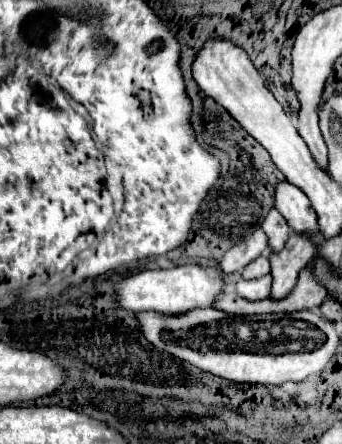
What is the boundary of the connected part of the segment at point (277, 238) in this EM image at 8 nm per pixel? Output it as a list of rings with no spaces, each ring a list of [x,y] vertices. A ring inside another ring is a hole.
[[[277,208],[269,210],[269,214],[263,220],[261,228],[269,236],[269,248],[271,250],[281,250],[285,240],[289,238],[289,224],[287,224],[287,220],[283,220],[283,216],[277,212]]]

